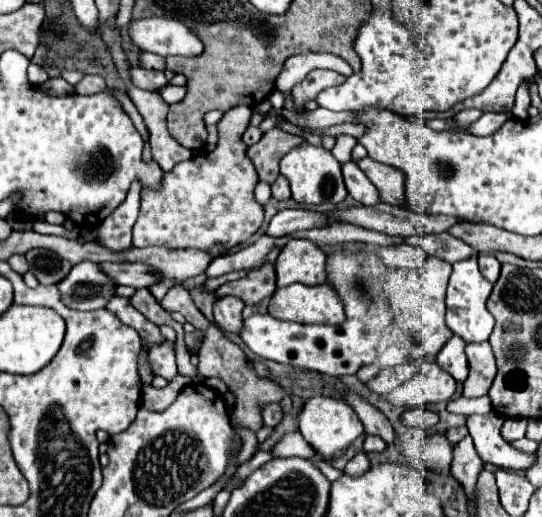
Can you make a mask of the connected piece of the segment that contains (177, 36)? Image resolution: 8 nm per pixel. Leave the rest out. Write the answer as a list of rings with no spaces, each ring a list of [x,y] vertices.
[[[150,17],[150,19],[132,19],[128,25],[130,41],[142,51],[150,51],[162,57],[182,55],[194,57],[202,53],[202,43],[188,27],[176,19]]]

